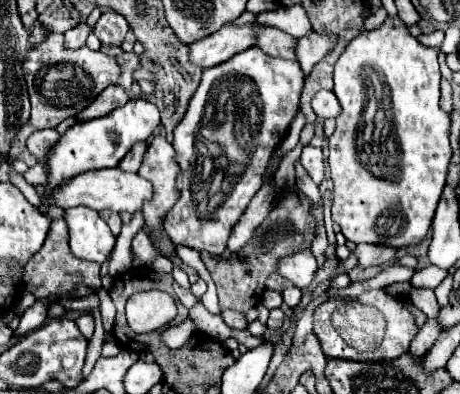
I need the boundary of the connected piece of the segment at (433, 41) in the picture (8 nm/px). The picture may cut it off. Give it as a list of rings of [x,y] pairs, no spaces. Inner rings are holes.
[[[436,30],[436,32],[432,32],[432,34],[422,34],[422,36],[418,36],[418,40],[424,44],[424,46],[430,46],[430,48],[440,48],[440,44],[442,44],[442,40],[444,40],[444,32],[442,30]]]

